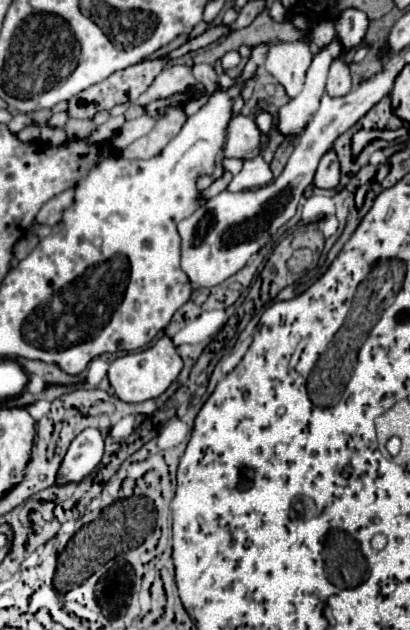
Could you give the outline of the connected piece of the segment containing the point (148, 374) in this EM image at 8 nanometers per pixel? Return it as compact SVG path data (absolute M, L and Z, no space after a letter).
M162 336L154 346L142 350L142 352L134 352L134 354L126 354L116 358L110 364L108 370L108 380L110 386L114 390L114 394L124 400L124 402L144 402L144 400L152 400L158 398L180 374L182 370L182 358L178 356L172 340L168 336Z

